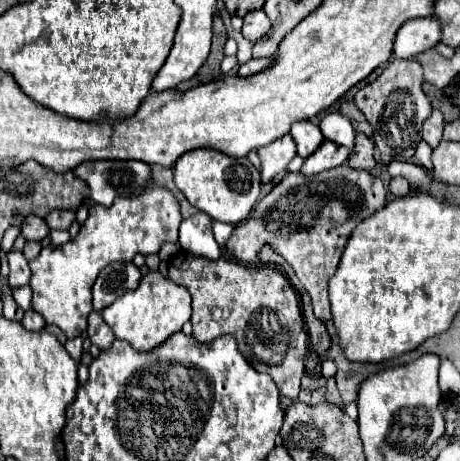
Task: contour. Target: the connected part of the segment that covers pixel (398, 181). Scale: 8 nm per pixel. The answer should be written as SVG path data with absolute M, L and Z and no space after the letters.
M395 177L395 179L391 179L391 183L389 183L389 191L391 191L395 197L405 197L405 195L411 193L411 187L409 187L407 179Z

